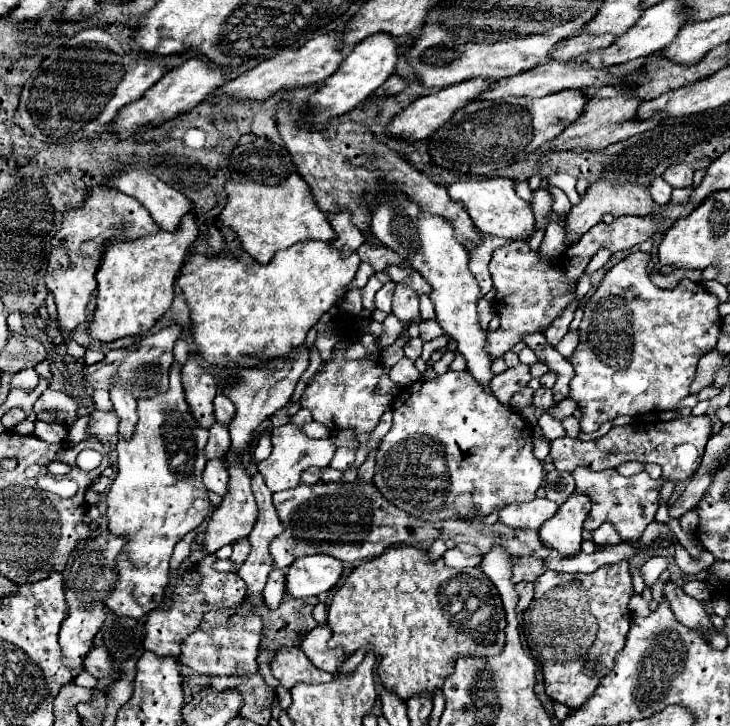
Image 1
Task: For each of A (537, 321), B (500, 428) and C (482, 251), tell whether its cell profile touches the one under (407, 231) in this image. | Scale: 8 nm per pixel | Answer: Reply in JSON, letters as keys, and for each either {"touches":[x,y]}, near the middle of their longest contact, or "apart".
{"A":{"touches":[487,346]},"B":{"touches":[475,380]},"C":{"touches":[473,274]}}

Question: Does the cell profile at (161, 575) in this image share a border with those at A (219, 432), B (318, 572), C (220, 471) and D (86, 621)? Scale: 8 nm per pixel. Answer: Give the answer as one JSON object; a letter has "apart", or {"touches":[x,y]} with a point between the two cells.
{"A":{"touches":[206,443]},"B":"apart","C":{"touches":[201,477]},"D":{"touches":[116,561]}}

